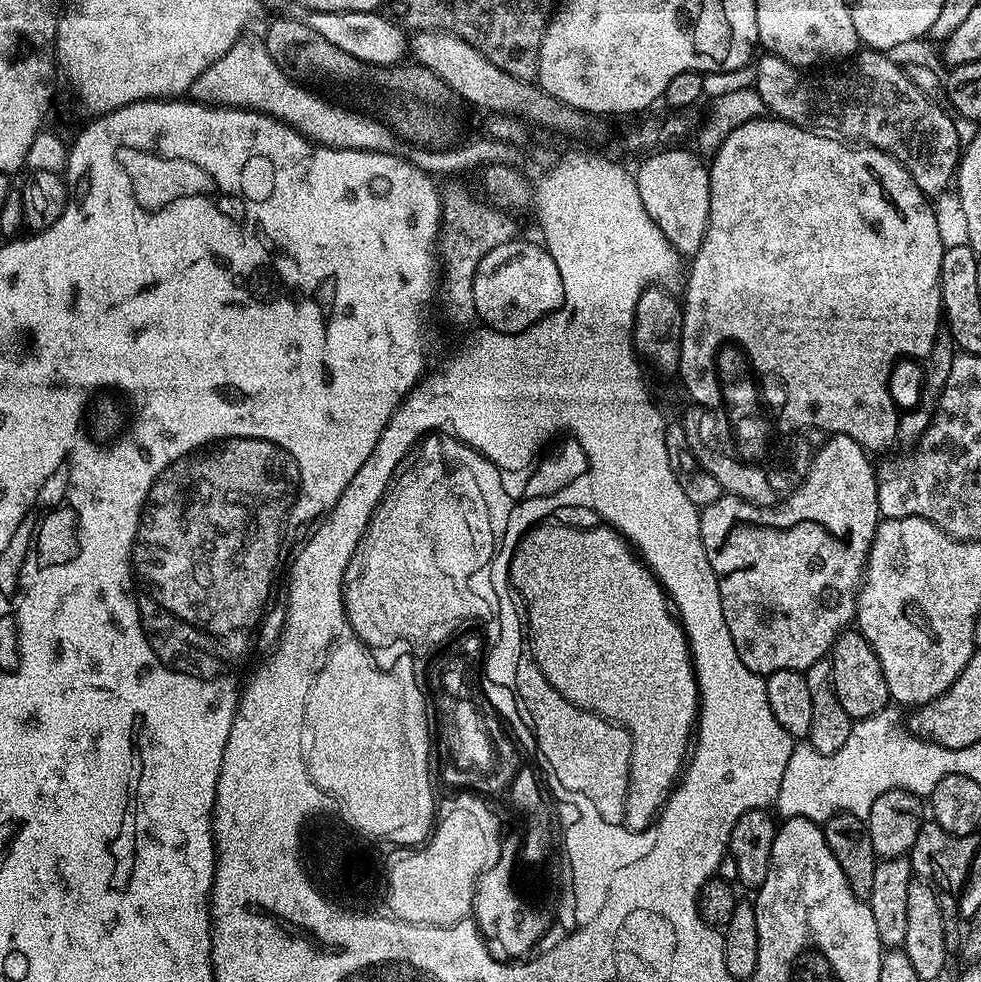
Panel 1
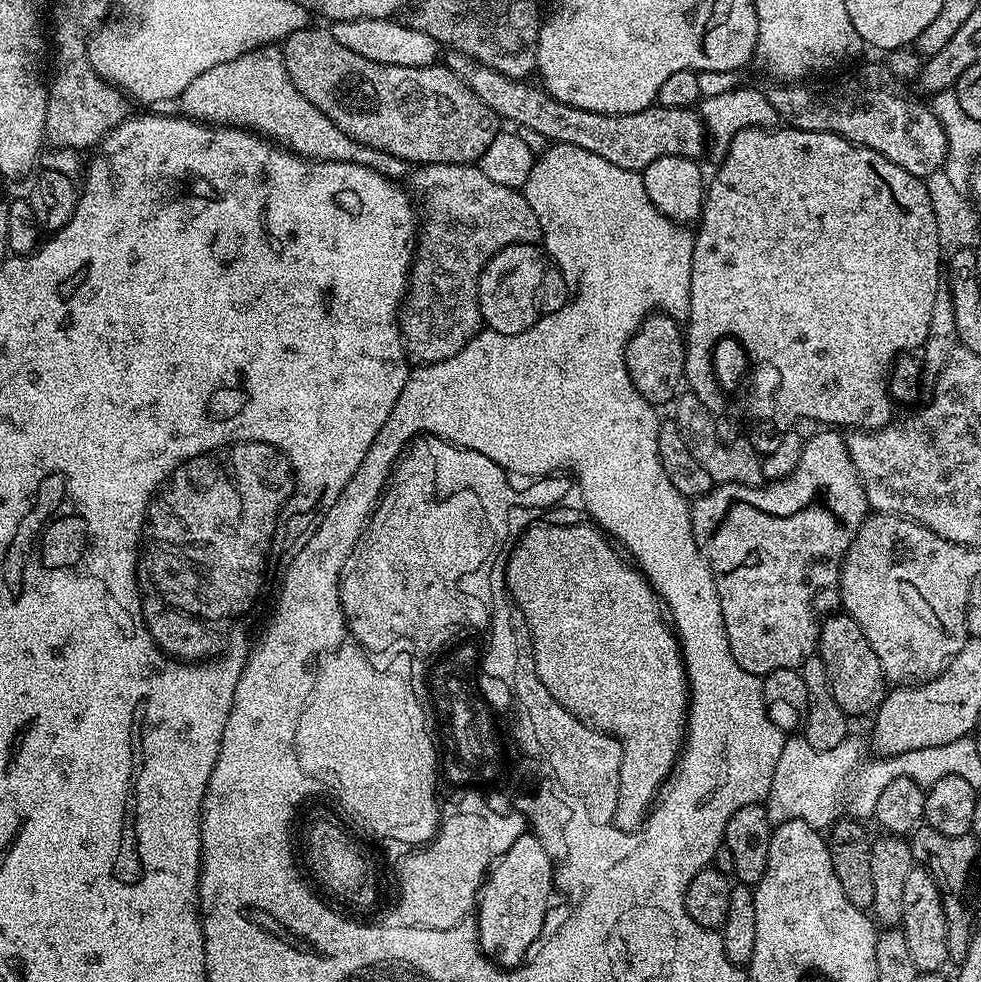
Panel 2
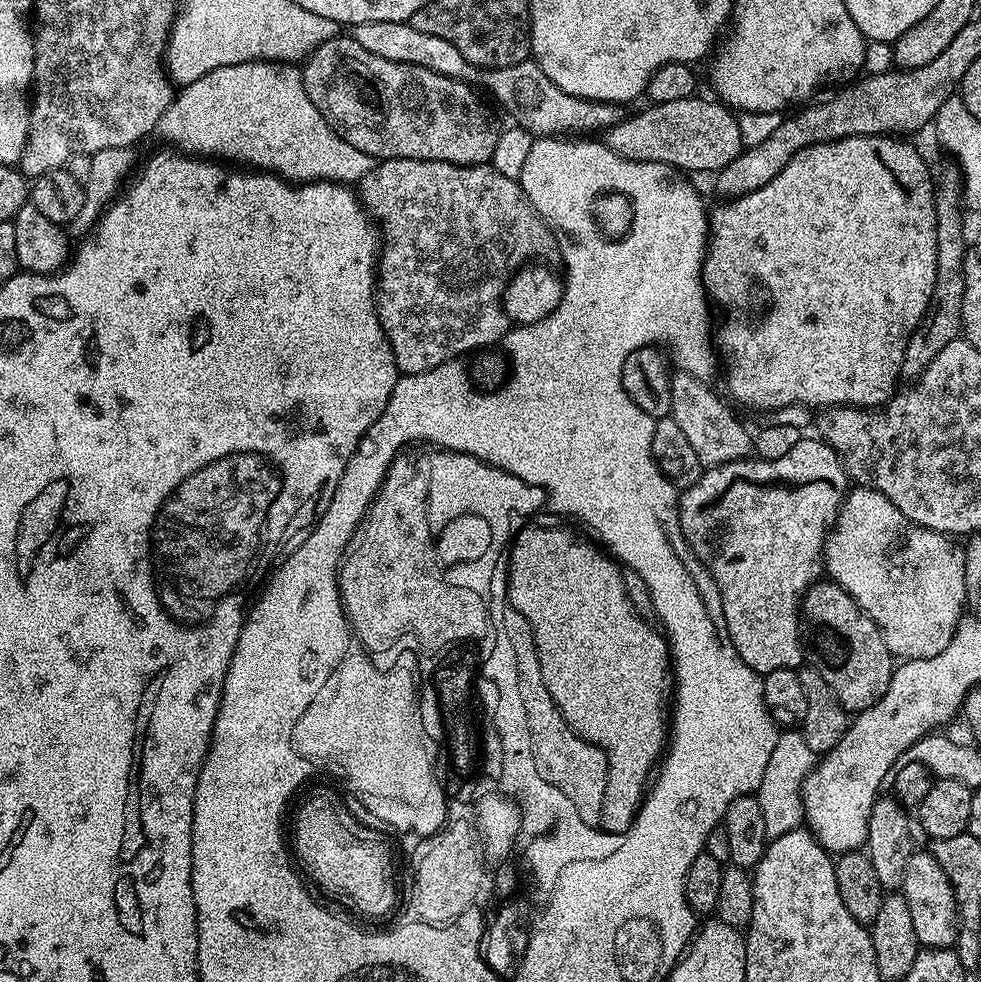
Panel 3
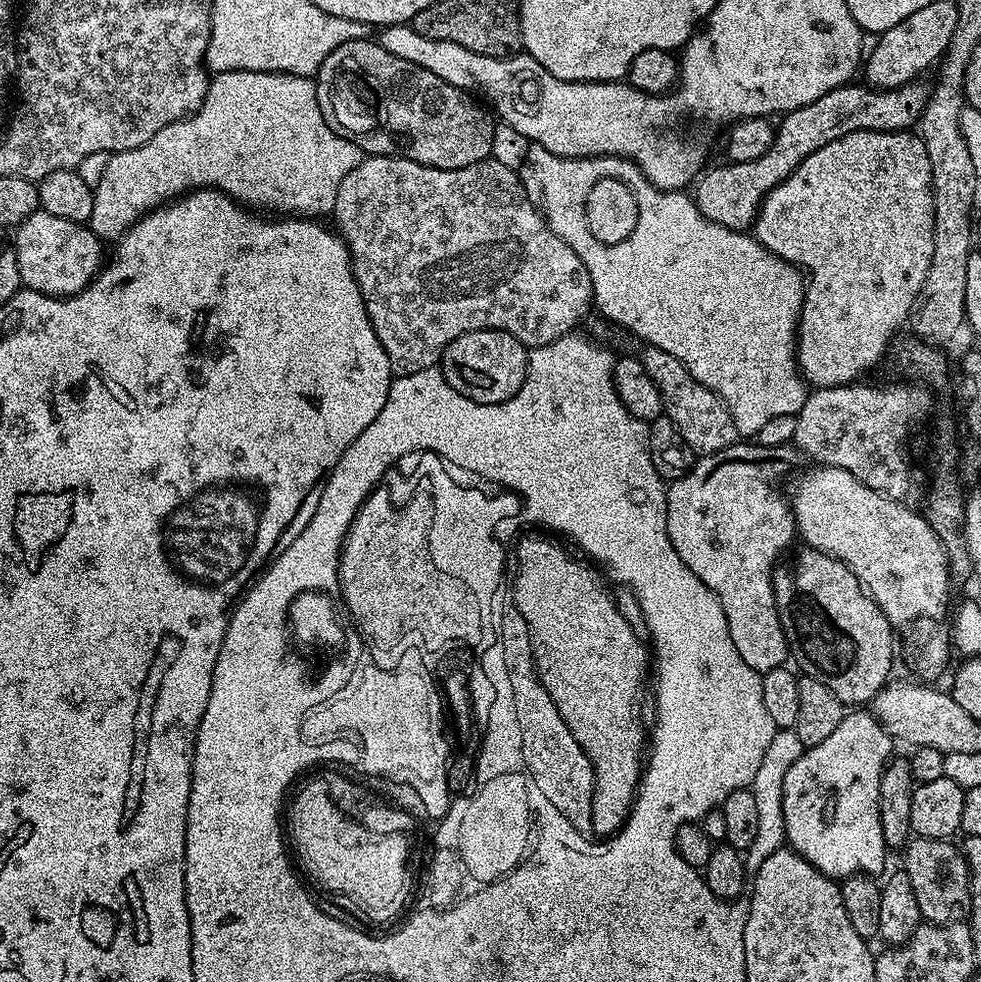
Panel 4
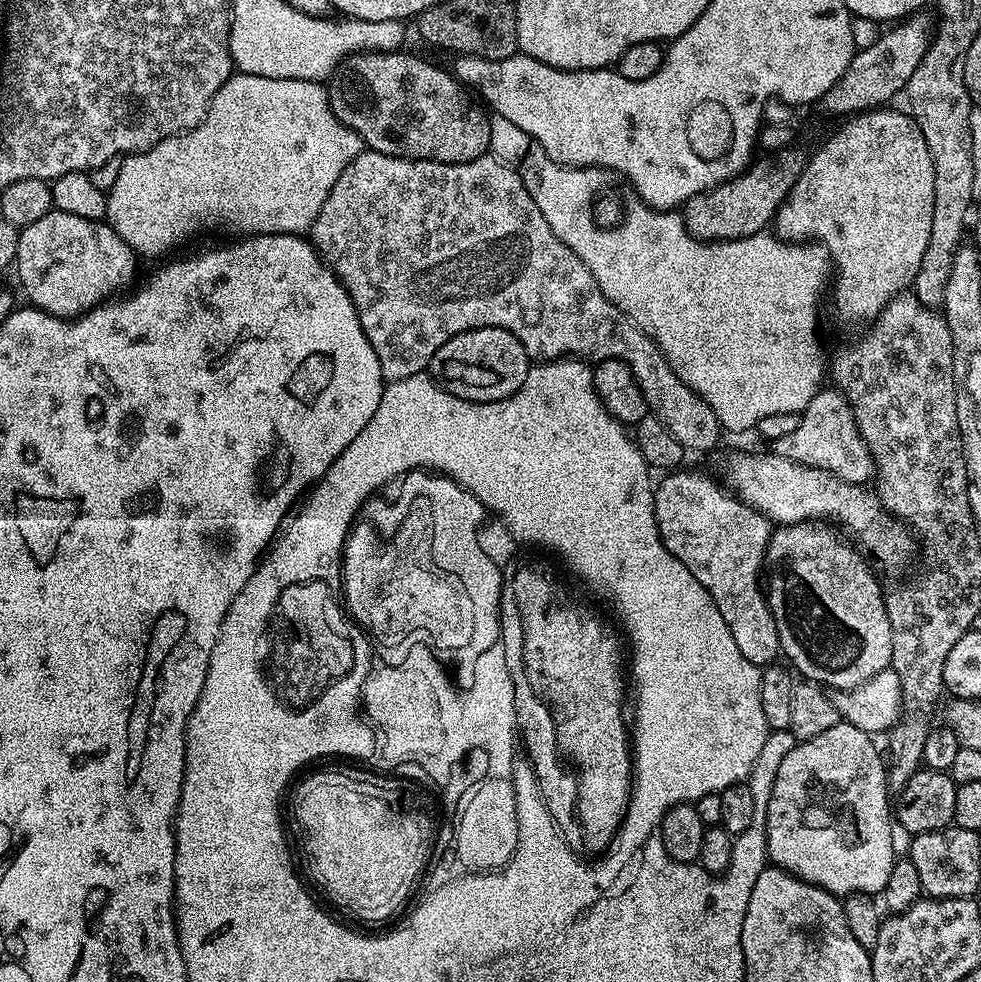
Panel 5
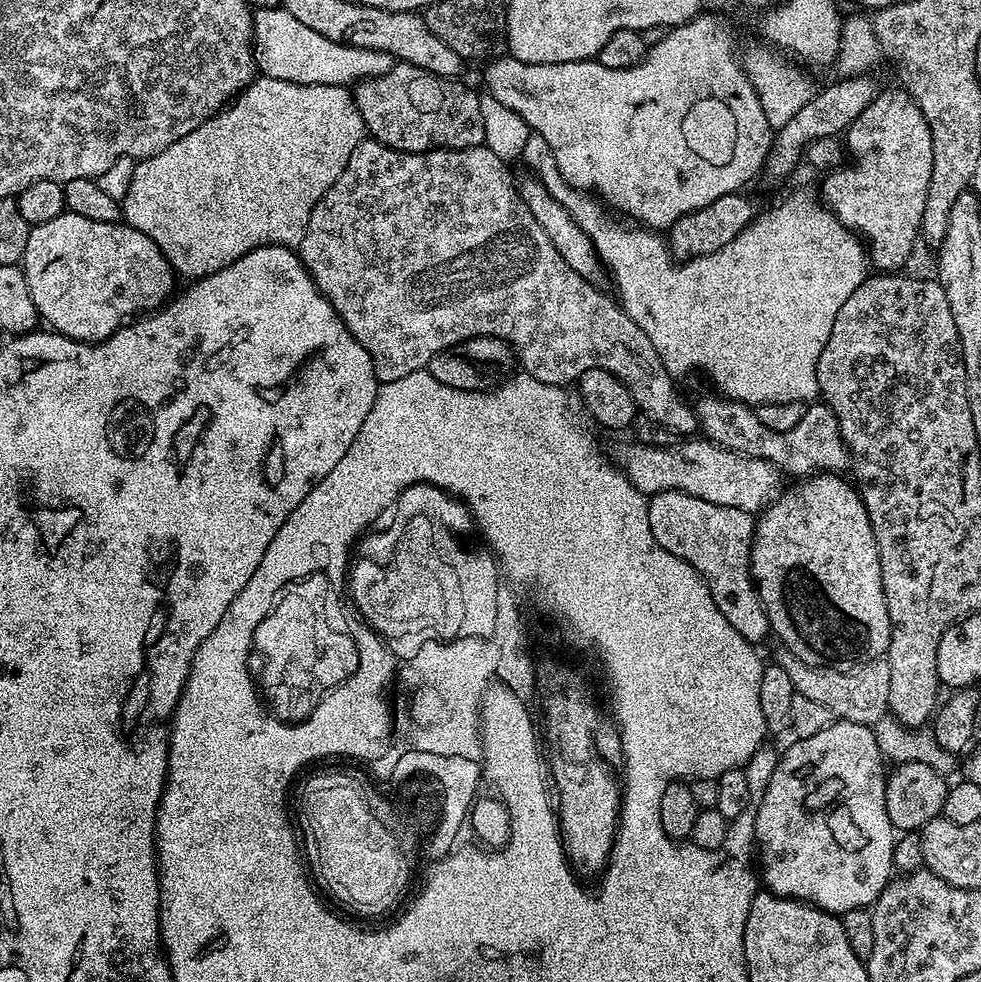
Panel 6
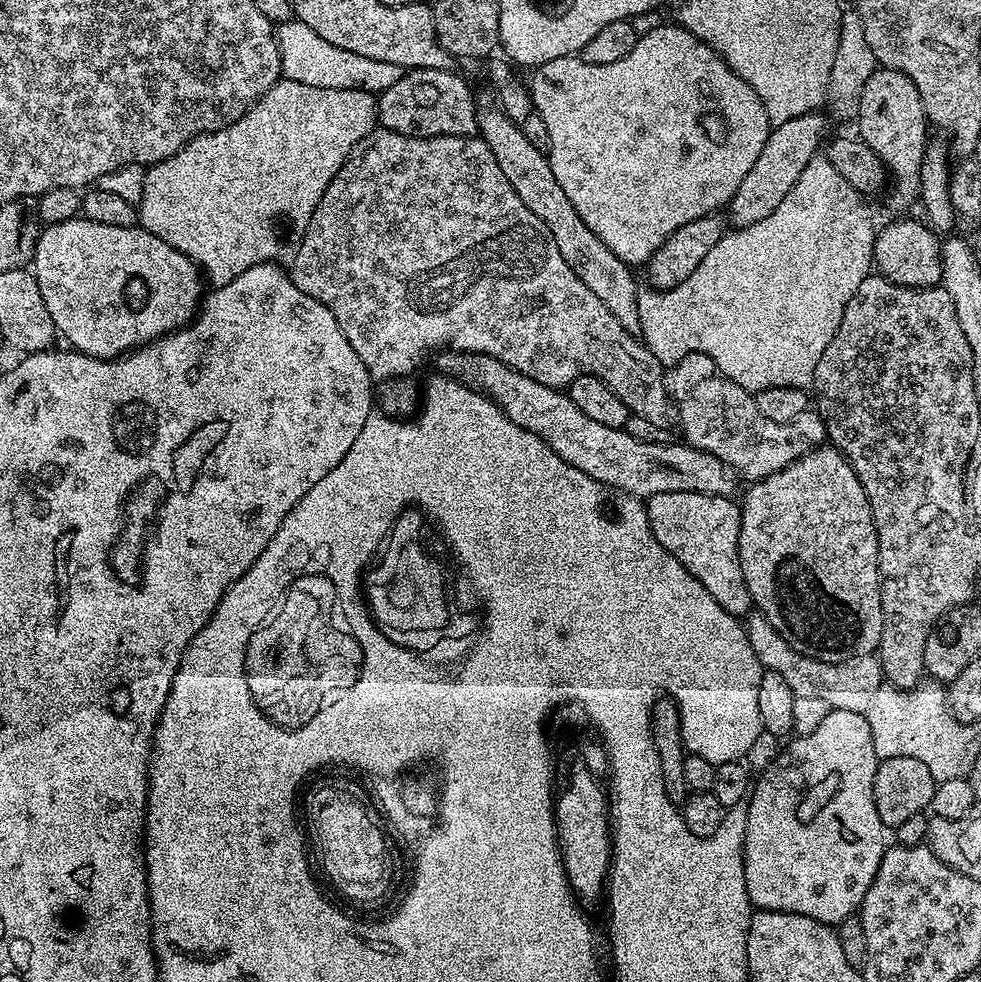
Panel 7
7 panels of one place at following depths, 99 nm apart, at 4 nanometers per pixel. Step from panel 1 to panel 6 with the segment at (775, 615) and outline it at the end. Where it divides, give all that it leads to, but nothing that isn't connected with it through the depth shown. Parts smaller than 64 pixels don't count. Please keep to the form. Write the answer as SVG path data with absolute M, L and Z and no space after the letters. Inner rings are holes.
M678 490L657 492L648 500L650 514L650 530L654 530L654 538L670 554L682 558L690 566L694 566L697 574L704 579L710 598L714 598L714 606L722 610L722 618L742 634L753 646L759 645L759 640L770 636L768 615L756 593L756 586L752 582L752 567L750 566L750 550L752 549L752 534L754 531L753 513L734 510L730 506L718 506L714 502L706 502L702 498L694 498Z

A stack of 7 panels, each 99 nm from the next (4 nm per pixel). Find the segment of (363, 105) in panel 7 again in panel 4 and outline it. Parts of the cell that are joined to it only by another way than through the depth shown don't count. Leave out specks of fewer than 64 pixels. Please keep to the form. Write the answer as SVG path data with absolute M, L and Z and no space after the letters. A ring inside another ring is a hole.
M217 72L209 79L206 98L197 112L190 116L185 116L183 120L162 126L150 142L146 142L137 148L131 148L125 152L114 152L108 157L108 165L102 174L101 181L94 188L94 214L90 221L90 227L95 236L99 236L101 241L115 242L140 221L142 216L148 215L154 208L159 208L165 202L187 193L189 190L199 190L202 188L215 188L217 192L224 192L232 197L237 204L247 206L252 210L263 210L268 214L287 214L292 218L320 218L331 213L334 202L338 198L338 186L342 186L342 178L354 166L358 166L364 161L365 153L349 137L341 134L333 125L328 123L328 119L322 114L318 106L318 94L316 93L315 79L307 76L295 76L289 72Z

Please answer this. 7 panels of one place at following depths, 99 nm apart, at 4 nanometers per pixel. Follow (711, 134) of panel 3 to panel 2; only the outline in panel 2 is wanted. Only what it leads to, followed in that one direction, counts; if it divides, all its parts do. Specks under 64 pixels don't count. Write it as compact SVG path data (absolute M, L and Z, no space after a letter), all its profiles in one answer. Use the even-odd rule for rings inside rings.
M449 51L447 55L447 67L452 69L454 75L460 76L501 121L513 120L545 136L552 144L582 146L582 150L590 150L590 154L598 154L598 158L606 158L606 162L614 162L614 166L622 166L622 170L631 172L643 171L660 157L676 156L696 160L705 153L708 135L701 117L693 109L655 104L634 114L598 114L558 102L543 87L536 85L535 88L528 84L532 82L512 80L509 76L490 70L485 64L477 64L460 52Z

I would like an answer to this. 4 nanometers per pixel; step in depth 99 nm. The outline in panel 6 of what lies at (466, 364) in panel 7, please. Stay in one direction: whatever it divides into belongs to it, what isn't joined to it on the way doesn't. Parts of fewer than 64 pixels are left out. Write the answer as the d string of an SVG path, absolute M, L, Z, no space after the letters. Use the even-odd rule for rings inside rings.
M707 438L696 439L685 439L669 448L639 442L624 444L617 450L614 463L629 482L645 494L678 490L706 502L714 502L718 506L730 506L734 510L753 514L768 507L781 487L779 484L782 473L779 468L765 460L726 450Z

